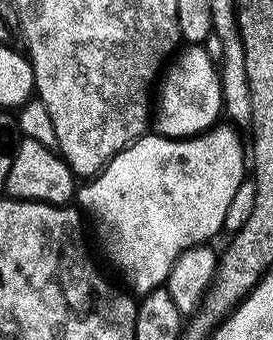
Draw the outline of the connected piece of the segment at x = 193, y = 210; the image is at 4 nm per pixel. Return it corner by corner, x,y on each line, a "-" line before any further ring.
228,127
211,128
202,136
193,136
189,140
169,140
166,136
146,134
117,155
100,176
86,183
89,184
86,188
84,185
80,189
80,207
86,213
94,212
101,219
101,240
105,243
105,252
110,262
125,275
126,282
130,284
128,287
138,297
144,298
157,288
166,287
175,262
184,252
208,245
213,242
209,240
225,232
227,210
235,194
239,194
239,186
247,182
246,141
245,144
241,141
236,127

